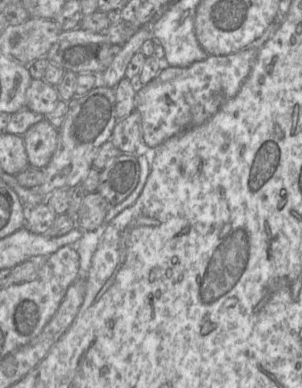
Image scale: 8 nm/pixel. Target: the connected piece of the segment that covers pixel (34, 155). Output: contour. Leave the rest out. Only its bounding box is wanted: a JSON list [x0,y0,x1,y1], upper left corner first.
[23,120,58,169]

